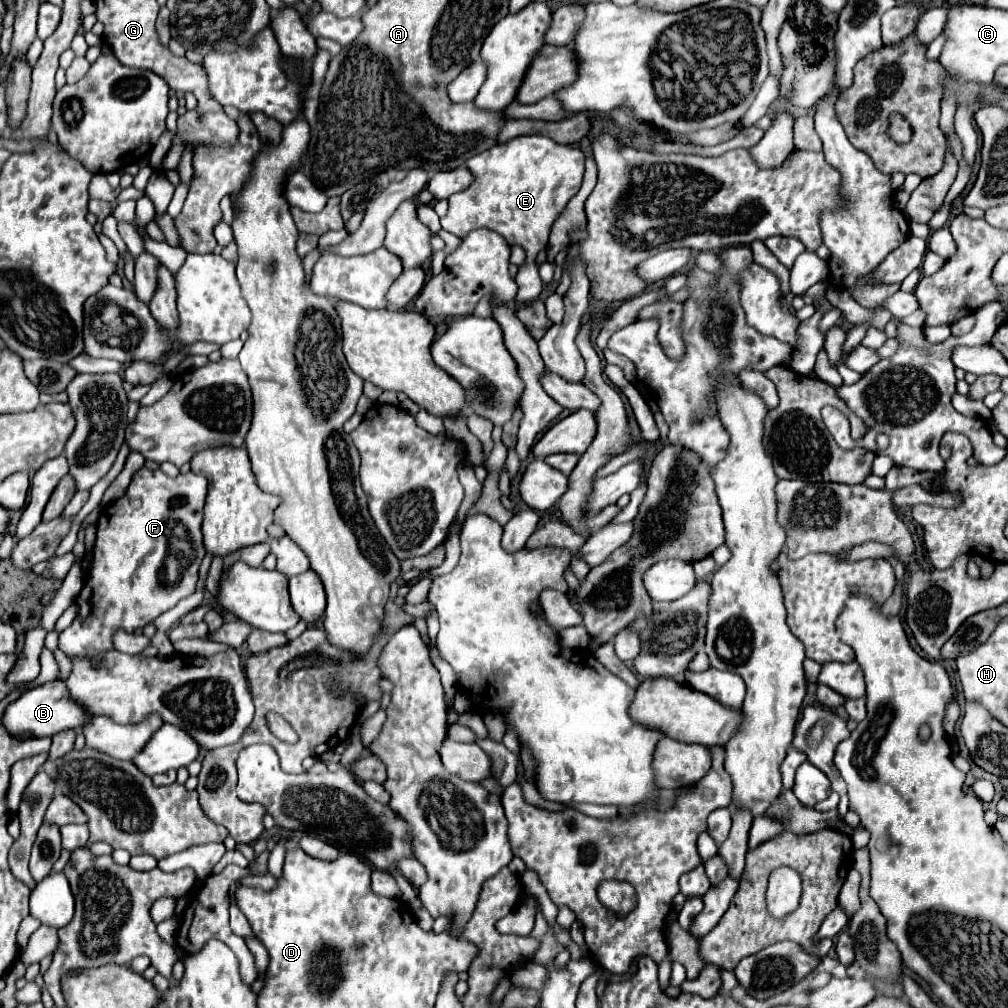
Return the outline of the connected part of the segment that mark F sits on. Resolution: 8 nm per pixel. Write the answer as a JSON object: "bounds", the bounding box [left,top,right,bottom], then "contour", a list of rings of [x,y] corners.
{"bounds":[59,467,207,667],"contour":[[[147,467],[133,475],[133,481],[123,497],[101,509],[97,521],[97,541],[93,547],[93,561],[87,581],[79,593],[79,613],[69,629],[59,635],[59,649],[67,657],[87,657],[97,667],[103,653],[113,651],[113,635],[123,629],[133,633],[155,621],[161,613],[173,609],[181,599],[195,593],[199,565],[205,557],[201,541],[201,521],[207,497],[207,481],[201,475],[187,473],[167,477],[161,469],[151,471]]]}

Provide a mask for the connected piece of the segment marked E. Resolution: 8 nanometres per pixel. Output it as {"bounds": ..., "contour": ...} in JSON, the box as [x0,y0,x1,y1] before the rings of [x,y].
{"bounds":[441,135,585,303],"contour":[[[521,135],[505,145],[495,145],[465,161],[473,173],[473,183],[449,197],[449,211],[441,227],[459,239],[465,233],[487,227],[501,233],[509,245],[519,245],[527,253],[525,265],[517,273],[517,303],[535,301],[543,289],[535,257],[547,247],[551,227],[565,209],[567,201],[579,191],[585,171],[585,155],[571,145],[555,143],[545,135]]]}

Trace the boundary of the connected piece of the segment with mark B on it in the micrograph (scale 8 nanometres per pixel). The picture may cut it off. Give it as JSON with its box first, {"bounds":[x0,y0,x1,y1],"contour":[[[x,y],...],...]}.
{"bounds":[3,679,89,737],"contour":[[[55,679],[51,683],[45,683],[41,687],[35,687],[27,693],[23,693],[17,701],[13,701],[5,713],[3,719],[5,727],[13,735],[29,735],[29,737],[53,737],[59,731],[65,729],[77,729],[83,727],[85,721],[89,721],[89,713],[85,713],[71,697],[69,691],[65,689],[63,679]]]}

